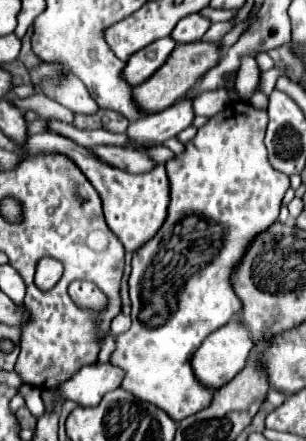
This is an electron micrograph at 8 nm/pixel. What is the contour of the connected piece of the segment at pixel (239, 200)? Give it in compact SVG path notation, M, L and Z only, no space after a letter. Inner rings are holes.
M230 102L228 108L224 108L224 110L218 112L216 116L212 116L212 118L208 120L208 124L202 126L202 128L198 130L196 138L190 140L190 142L186 144L186 150L184 150L180 156L176 156L174 160L166 162L166 172L168 172L168 178L170 178L170 206L168 206L168 218L166 218L164 226L160 228L160 232L158 232L150 242L146 242L138 252L134 252L134 258L132 258L132 274L130 274L130 280L128 280L128 286L130 286L130 300L132 300L132 326L130 326L128 332L116 336L116 348L114 348L114 352L112 352L112 356L110 356L110 362L112 362L114 366L126 370L126 372L124 372L124 380L122 380L122 384L120 384L122 390L126 390L126 392L130 390L130 392L132 392L134 396L138 396L140 400L146 400L146 402L150 402L150 404L162 408L166 414L170 414L170 418L172 418L174 422L180 422L180 420L184 420L186 416L196 414L198 410L206 408L206 406L210 404L210 400L212 400L212 390L206 388L206 386L202 386L202 384L198 384L198 380L194 378L192 366L190 366L190 358L192 358L192 354L198 350L198 346L202 344L202 340L204 340L210 332L218 330L220 326L224 326L228 320L232 320L232 318L240 312L242 304L240 304L238 296L234 294L234 290L232 290L232 286L230 286L230 272L232 272L232 268L242 260L242 254L244 254L246 246L250 244L250 240L252 240L258 232L266 230L272 222L278 220L278 214L266 214L266 208L270 208L278 198L284 198L286 190L290 188L288 176L282 174L282 172L278 172L274 166L270 166L268 152L266 152L266 146L264 146L266 124L268 124L266 112L264 112L264 110L252 108L248 102Z

